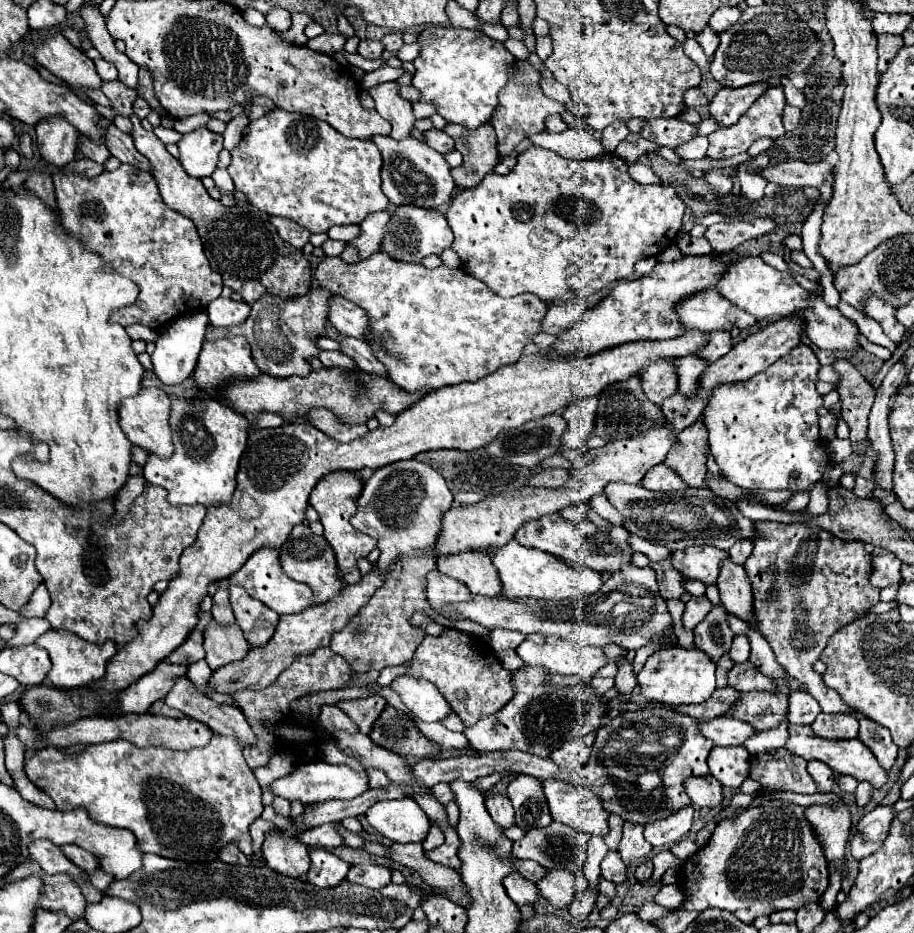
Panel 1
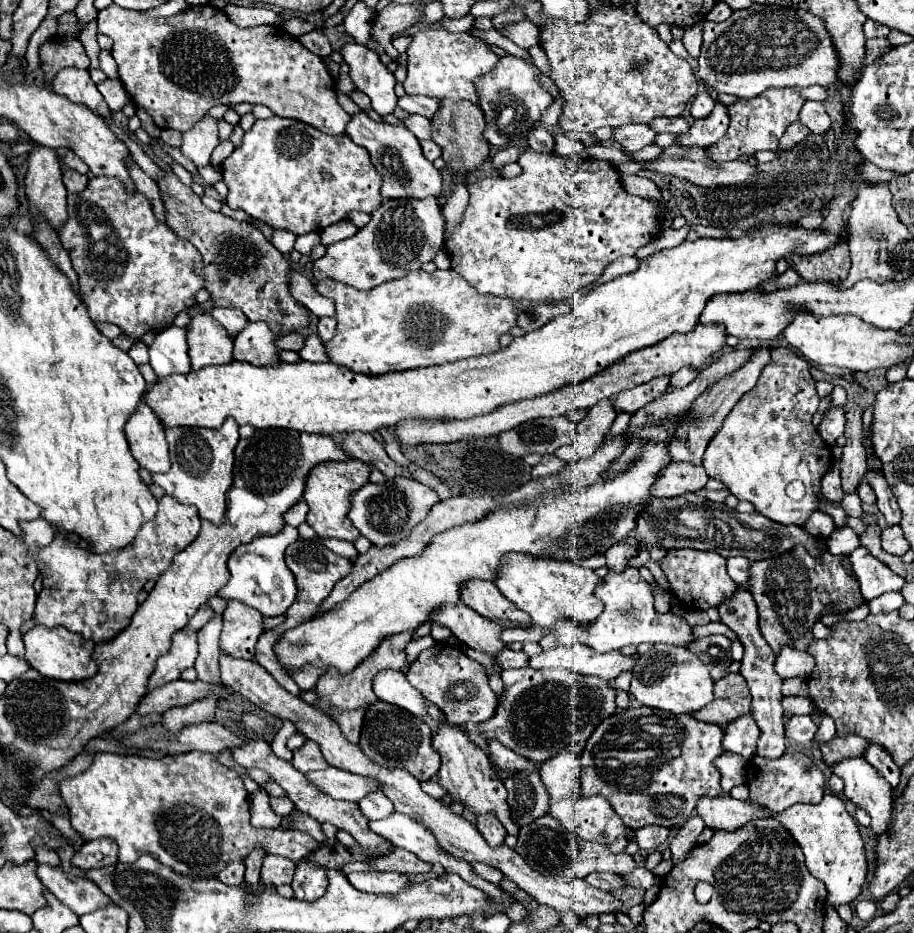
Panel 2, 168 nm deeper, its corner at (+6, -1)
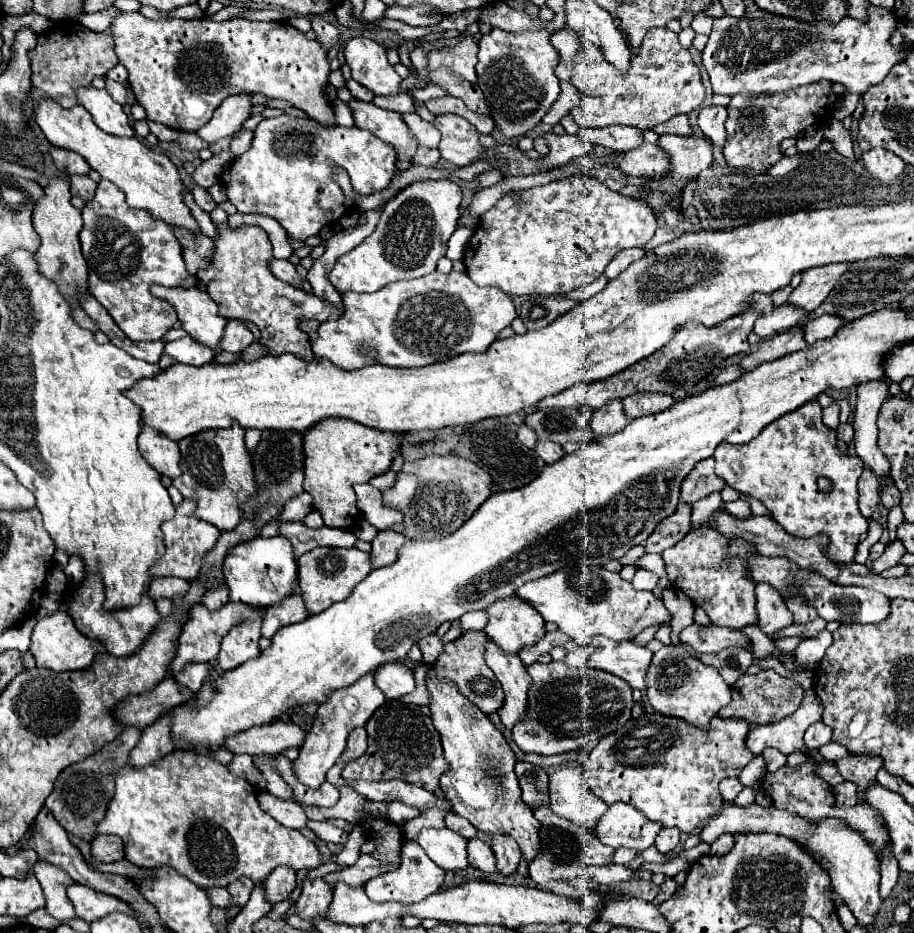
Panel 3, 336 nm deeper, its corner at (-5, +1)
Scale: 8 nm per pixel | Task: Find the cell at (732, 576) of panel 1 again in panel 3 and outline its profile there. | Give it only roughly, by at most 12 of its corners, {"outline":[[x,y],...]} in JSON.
{"outline":[[764,749],[768,771],[786,765],[786,755],[778,749]]}

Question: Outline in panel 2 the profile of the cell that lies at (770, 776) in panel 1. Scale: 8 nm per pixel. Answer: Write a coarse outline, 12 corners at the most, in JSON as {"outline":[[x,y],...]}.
{"outline":[[805,753],[747,761],[749,799],[773,811],[819,803],[821,769]]}

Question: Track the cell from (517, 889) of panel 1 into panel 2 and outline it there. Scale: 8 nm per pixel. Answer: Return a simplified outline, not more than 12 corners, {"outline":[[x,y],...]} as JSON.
{"outline":[[471,863],[479,877],[499,885],[503,873],[483,863]]}

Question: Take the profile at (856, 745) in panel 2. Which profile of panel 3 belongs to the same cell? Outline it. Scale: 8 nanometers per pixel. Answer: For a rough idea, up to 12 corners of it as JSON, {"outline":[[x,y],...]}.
{"outline":[[882,757],[836,759],[840,775],[862,793],[882,767]]}

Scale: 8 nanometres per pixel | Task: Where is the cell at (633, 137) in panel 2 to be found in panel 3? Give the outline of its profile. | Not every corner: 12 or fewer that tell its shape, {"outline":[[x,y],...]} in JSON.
{"outline":[[630,125],[580,129],[584,141],[610,151],[642,145],[642,129]]}

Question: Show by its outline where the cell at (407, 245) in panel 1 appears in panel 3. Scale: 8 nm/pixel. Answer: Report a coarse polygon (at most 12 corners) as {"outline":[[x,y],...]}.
{"outline":[[408,185],[336,261],[338,293],[432,273],[458,227],[460,187]]}

